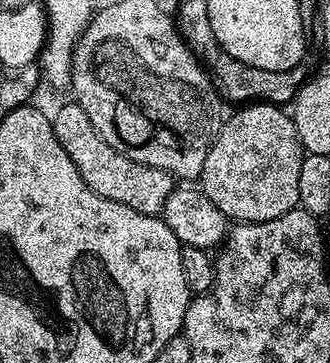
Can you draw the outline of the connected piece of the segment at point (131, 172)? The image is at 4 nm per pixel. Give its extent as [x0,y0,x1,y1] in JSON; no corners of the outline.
[51,103,175,214]

